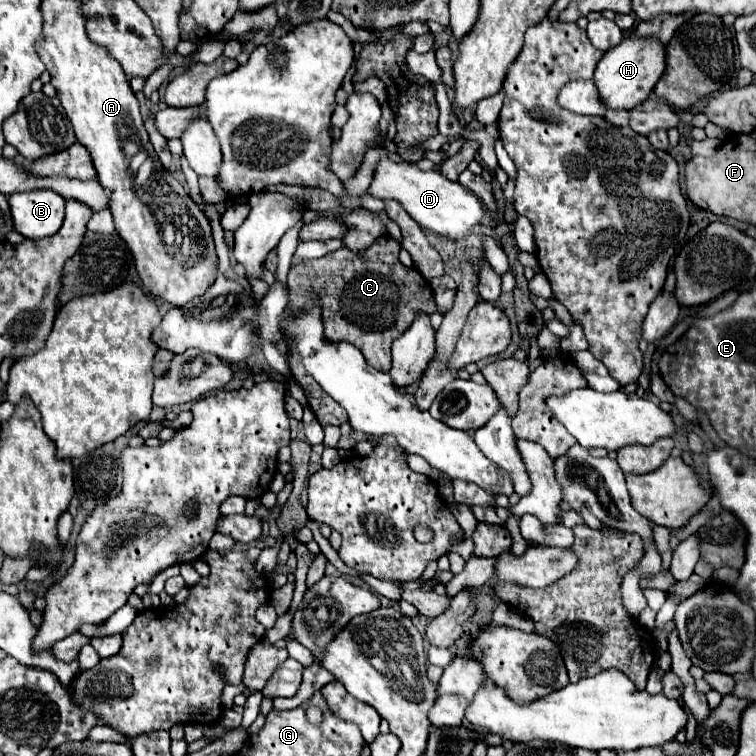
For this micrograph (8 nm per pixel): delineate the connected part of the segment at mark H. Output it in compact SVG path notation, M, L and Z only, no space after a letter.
M625 35L623 41L615 45L615 49L609 49L601 57L593 77L607 109L617 109L617 111L633 109L635 105L645 101L665 71L667 65L665 57L667 57L667 47L661 41L643 41L641 37L633 39L631 35L629 37Z

